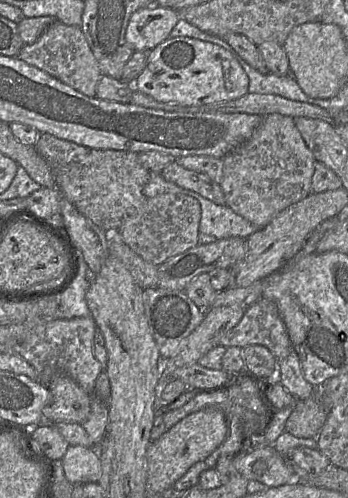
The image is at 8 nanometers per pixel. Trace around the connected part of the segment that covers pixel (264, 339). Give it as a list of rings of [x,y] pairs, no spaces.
[[[260,299],[258,302],[246,307],[240,322],[221,338],[219,345],[225,348],[243,348],[247,345],[261,345],[266,347],[276,360],[285,358],[294,351],[286,326],[280,316],[276,304],[267,299]]]

